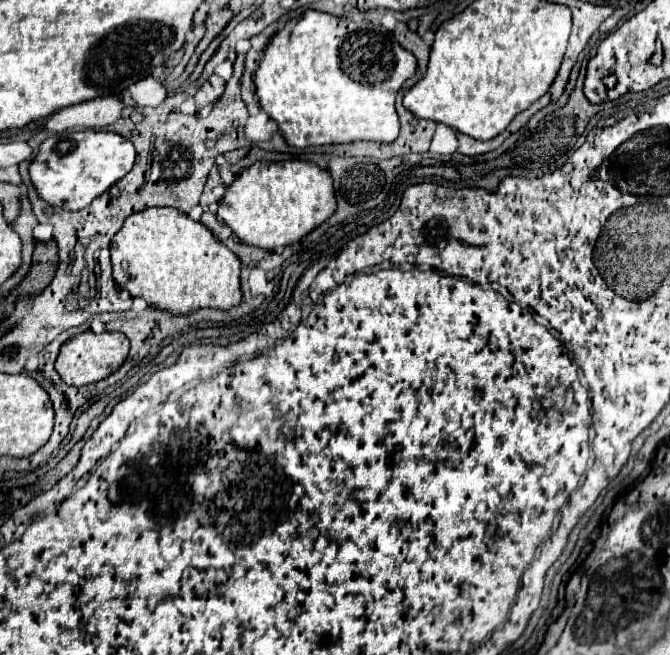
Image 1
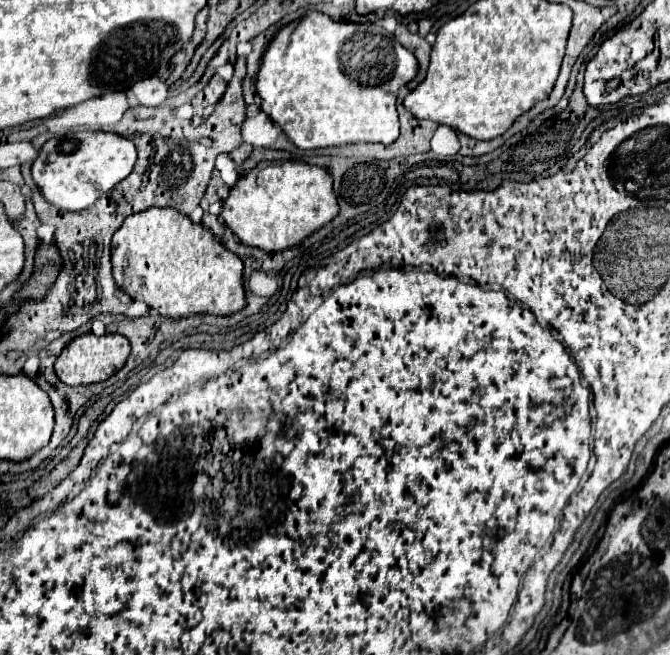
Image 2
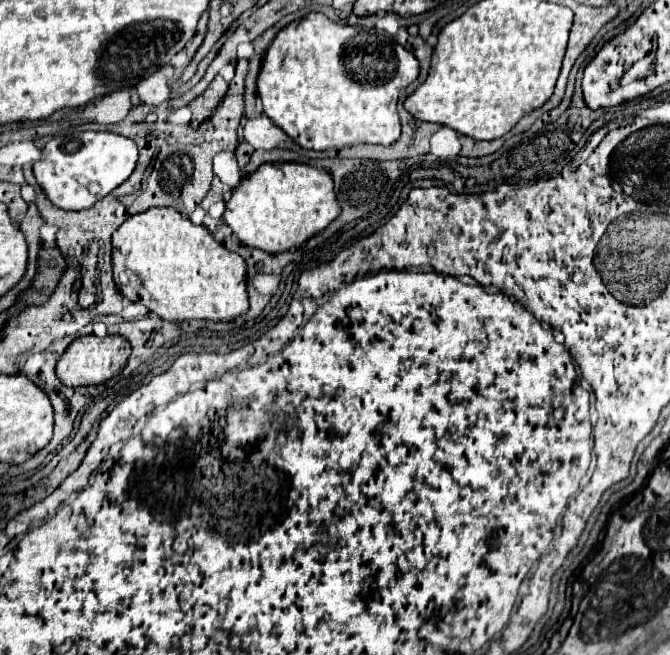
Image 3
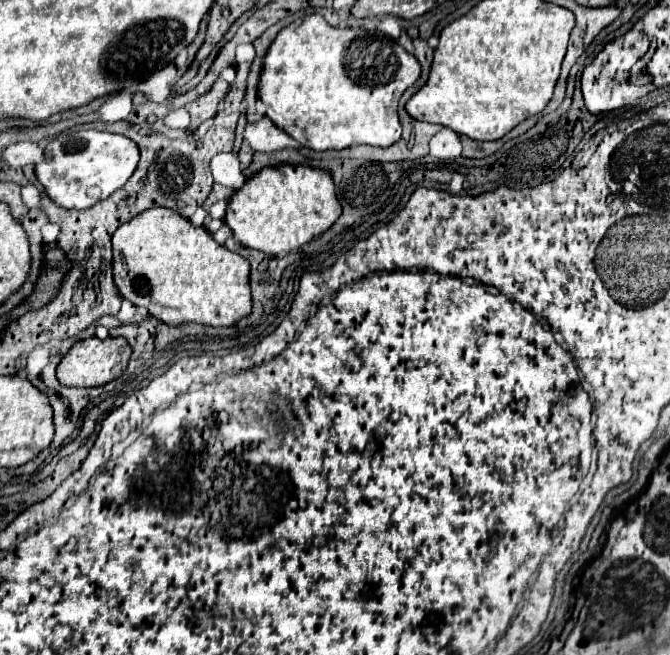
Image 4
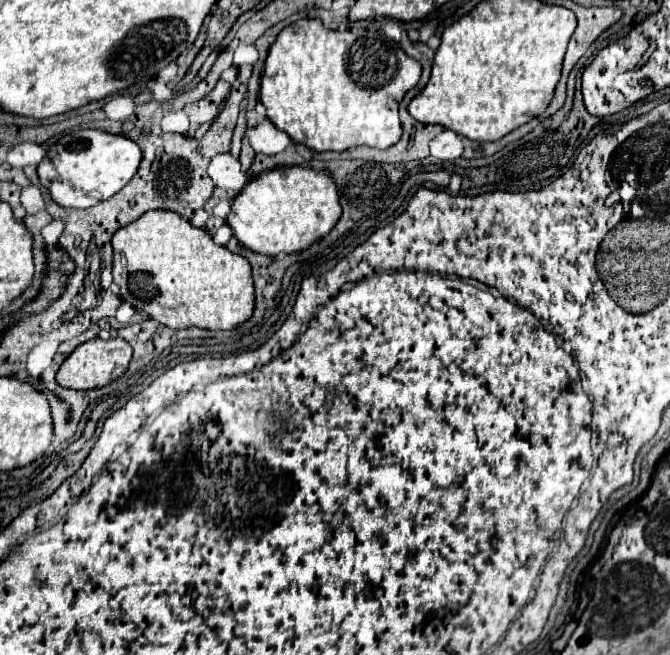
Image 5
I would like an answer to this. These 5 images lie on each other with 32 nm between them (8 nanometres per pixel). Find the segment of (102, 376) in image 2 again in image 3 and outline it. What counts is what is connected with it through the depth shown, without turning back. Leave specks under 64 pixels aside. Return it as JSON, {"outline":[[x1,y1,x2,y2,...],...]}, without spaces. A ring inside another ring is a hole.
{"outline":[[90,334,84,338,76,338,68,346,68,350,62,354,62,358,56,364,56,376,66,386,98,386,118,376,124,370,128,356,130,356,130,344,124,336,98,338]]}

